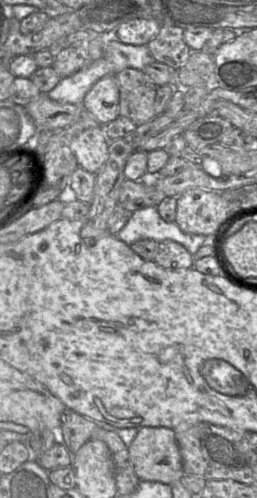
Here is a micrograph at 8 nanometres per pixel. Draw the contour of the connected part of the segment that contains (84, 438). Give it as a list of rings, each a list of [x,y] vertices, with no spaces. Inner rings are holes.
[[[66,410],[61,425],[62,441],[72,455],[93,436],[98,424],[72,410]]]

